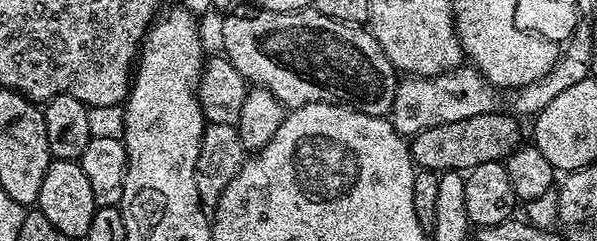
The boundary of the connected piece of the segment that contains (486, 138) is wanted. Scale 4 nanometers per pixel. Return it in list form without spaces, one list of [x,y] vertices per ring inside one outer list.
[[[498,110],[475,114],[458,122],[447,122],[431,130],[423,130],[410,139],[410,152],[414,163],[424,171],[468,172],[483,162],[504,161],[516,148],[522,147],[521,128],[512,115]]]

